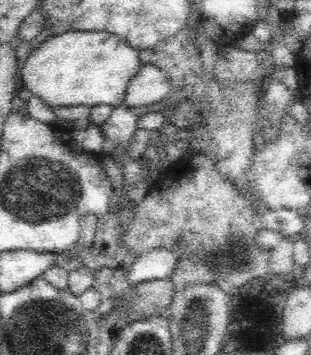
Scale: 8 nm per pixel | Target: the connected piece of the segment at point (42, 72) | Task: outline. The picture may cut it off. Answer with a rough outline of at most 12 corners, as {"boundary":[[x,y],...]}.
{"boundary":[[108,31],[51,36],[20,69],[51,108],[124,103],[142,66]]}

